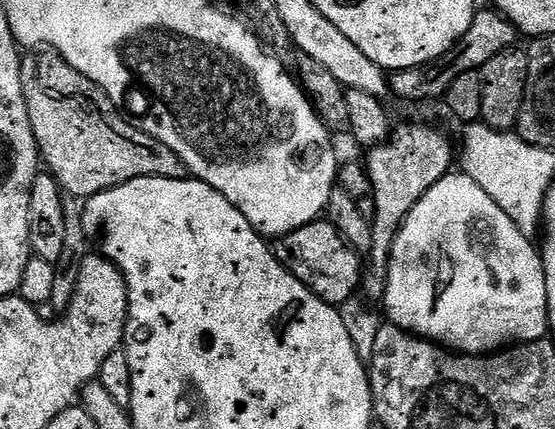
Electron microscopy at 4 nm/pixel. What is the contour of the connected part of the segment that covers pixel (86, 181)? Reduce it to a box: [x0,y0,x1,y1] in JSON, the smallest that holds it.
[24,63,185,199]

